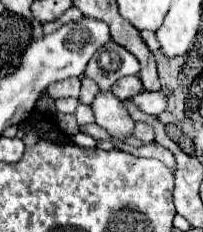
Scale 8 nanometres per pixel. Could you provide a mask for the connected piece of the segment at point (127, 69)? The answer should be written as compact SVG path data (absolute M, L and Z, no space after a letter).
M108 41L92 55L84 75L90 77L100 87L100 91L110 91L116 79L126 75L138 75L138 71L138 59L118 43Z

